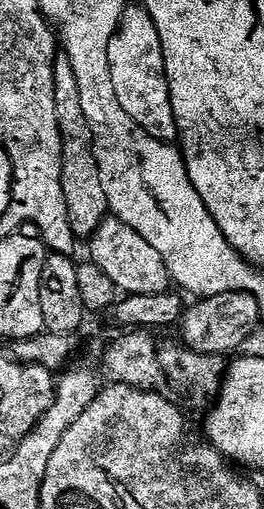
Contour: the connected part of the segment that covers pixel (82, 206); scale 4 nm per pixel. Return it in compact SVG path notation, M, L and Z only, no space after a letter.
M64 52L53 61L55 90L55 120L59 124L63 156L61 157L61 183L63 200L67 200L67 216L71 232L78 240L88 240L99 224L110 213L107 192L103 192L103 180L99 180L99 164L95 160L93 130L83 116L83 100L79 100L79 80L75 80L75 68Z

